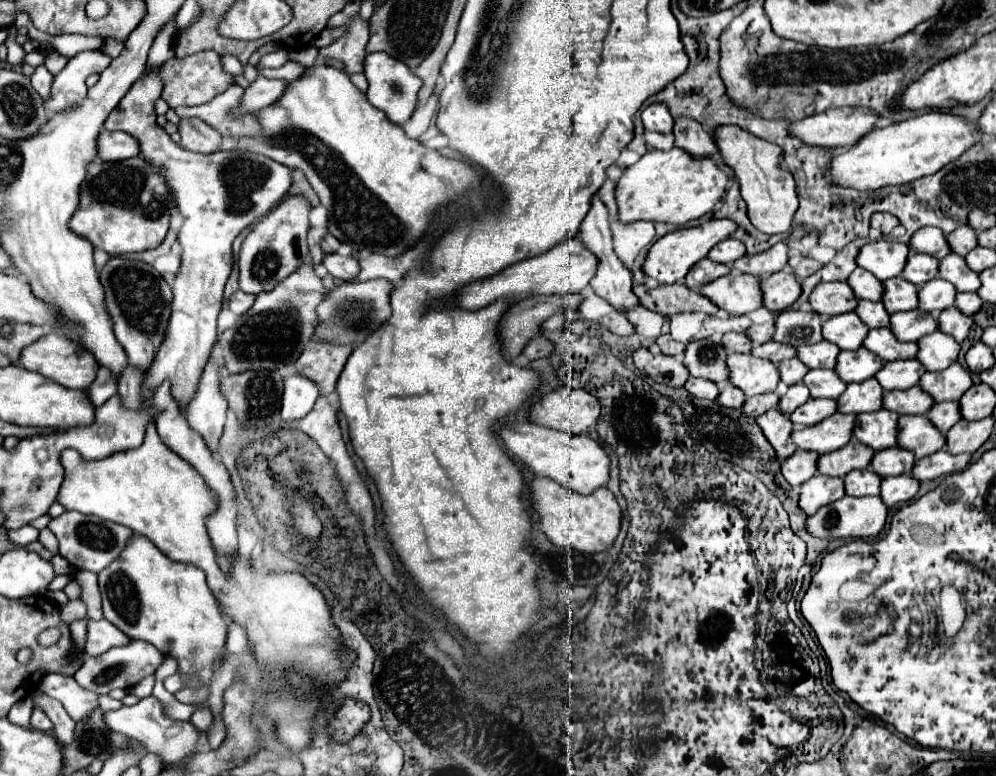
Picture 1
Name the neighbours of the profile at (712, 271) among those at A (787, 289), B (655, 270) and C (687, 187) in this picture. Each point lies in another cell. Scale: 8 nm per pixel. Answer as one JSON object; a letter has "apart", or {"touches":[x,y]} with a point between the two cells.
{"A":"apart","B":{"touches":[695,264]},"C":"apart"}

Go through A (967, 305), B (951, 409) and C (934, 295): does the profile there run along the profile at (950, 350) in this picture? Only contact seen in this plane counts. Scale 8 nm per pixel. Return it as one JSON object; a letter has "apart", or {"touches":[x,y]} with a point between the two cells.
{"A":"apart","B":"apart","C":"apart"}

